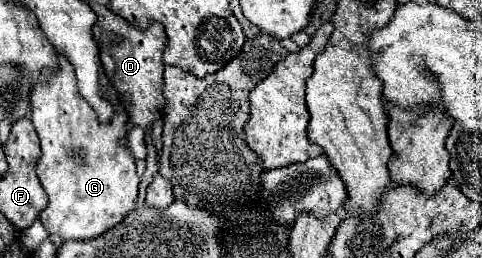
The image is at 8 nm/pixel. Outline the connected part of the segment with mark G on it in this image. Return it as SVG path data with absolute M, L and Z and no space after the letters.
M59 57L59 67L55 71L43 69L41 81L33 87L31 91L31 121L35 125L35 131L41 141L41 159L37 161L37 175L39 181L49 197L47 209L41 213L41 223L51 235L59 235L63 241L77 239L77 241L89 241L111 227L115 227L119 221L125 219L127 211L135 207L137 199L137 187L139 187L139 177L135 173L135 159L131 157L131 151L127 149L127 111L121 107L121 95L111 87L109 79L101 73L101 97L115 107L115 115L109 123L101 123L97 119L97 113L91 111L91 105L81 97L77 89L77 79L75 79L75 69L73 65L63 57Z

